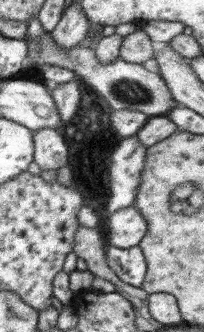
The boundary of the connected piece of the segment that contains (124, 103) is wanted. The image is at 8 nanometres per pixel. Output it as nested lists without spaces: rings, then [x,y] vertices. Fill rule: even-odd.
[[[43,30],[40,40],[30,40],[27,36],[24,40],[27,40],[29,46],[28,64],[34,64],[37,67],[49,64],[73,70],[96,91],[98,96],[105,99],[112,111],[134,110],[157,117],[166,115],[180,106],[174,100],[172,91],[161,73],[150,72],[142,64],[126,62],[122,57],[109,63],[103,63],[98,58],[97,52],[89,48],[87,44],[71,49],[61,49],[52,33],[46,32],[46,30]]]

